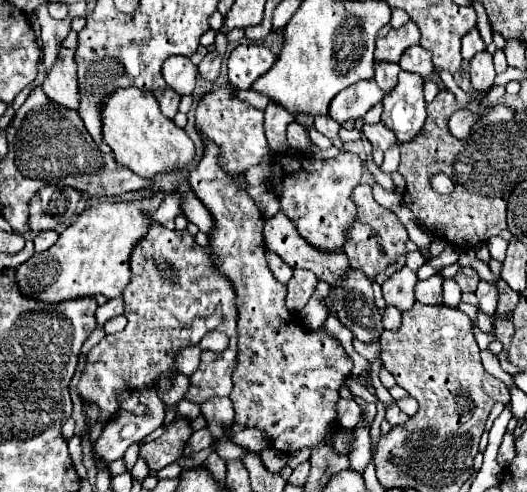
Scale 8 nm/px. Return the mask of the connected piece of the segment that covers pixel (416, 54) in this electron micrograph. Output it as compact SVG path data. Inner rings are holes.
M419 45L409 47L409 49L403 53L399 65L401 65L403 71L417 73L417 75L421 75L423 79L427 79L427 77L433 73L433 69L435 69L435 67L433 67L433 61L431 61L431 53L425 51L425 49L419 47Z

